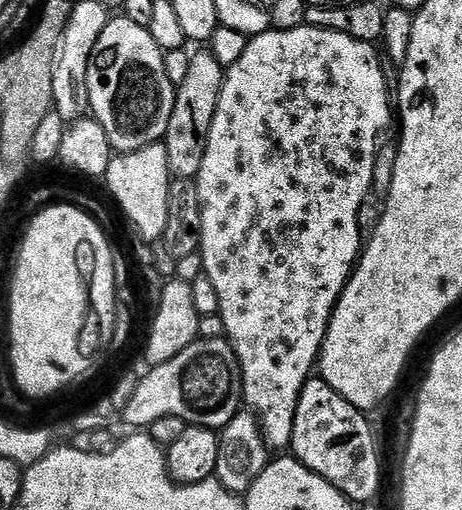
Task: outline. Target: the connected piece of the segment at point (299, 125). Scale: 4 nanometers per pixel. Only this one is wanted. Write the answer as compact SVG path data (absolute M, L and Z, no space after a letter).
M305 23L300 29L293 31L268 31L250 38L245 47L245 55L241 55L241 59L237 59L237 63L233 63L226 70L217 111L207 132L207 146L203 152L199 176L193 181L201 207L198 256L203 262L203 273L217 295L217 315L222 319L227 332L226 340L231 342L231 350L239 360L242 400L246 408L257 418L262 440L268 446L271 444L273 448L279 449L275 451L283 451L290 446L299 393L304 383L312 376L319 360L319 344L324 335L324 322L330 318L332 309L339 302L339 294L351 278L353 266L361 256L359 208L371 189L371 177L367 173L359 173L359 160L366 149L374 147L379 132L393 121L393 101L392 98L391 101L387 98L387 77L379 66L375 48L372 42L358 41L344 33L320 29L310 23Z

